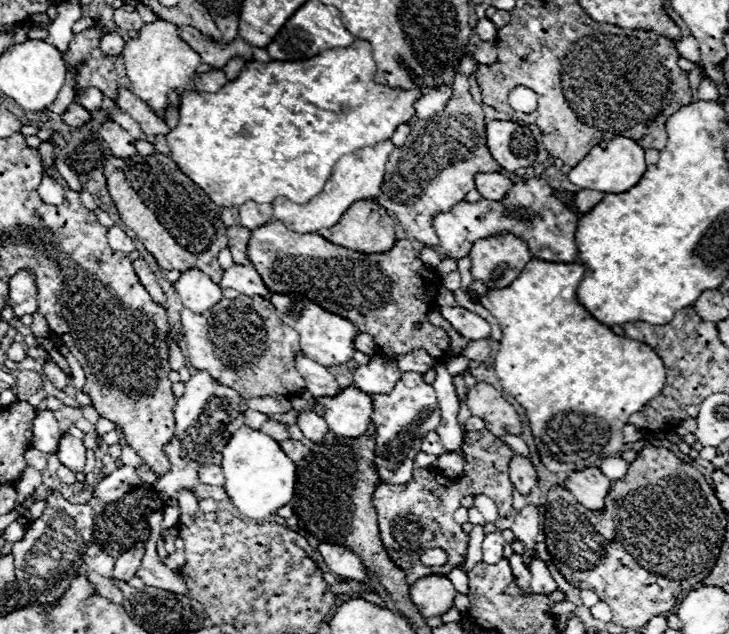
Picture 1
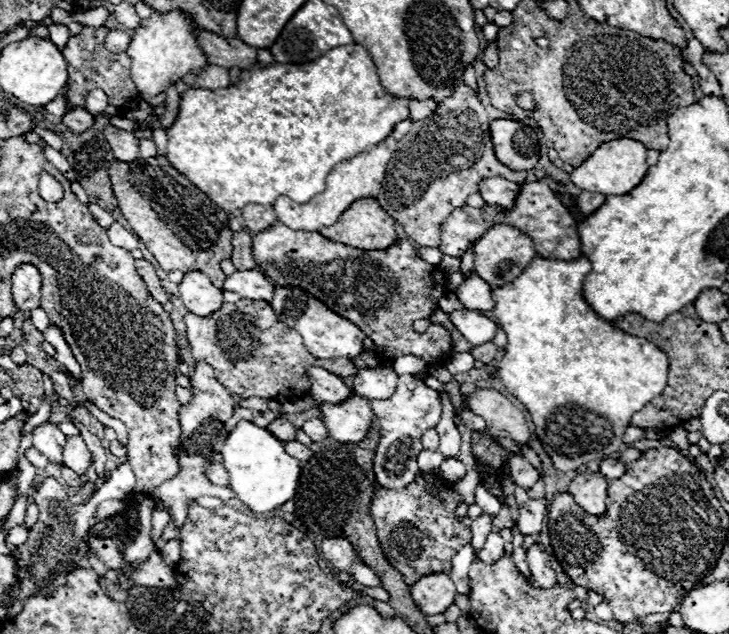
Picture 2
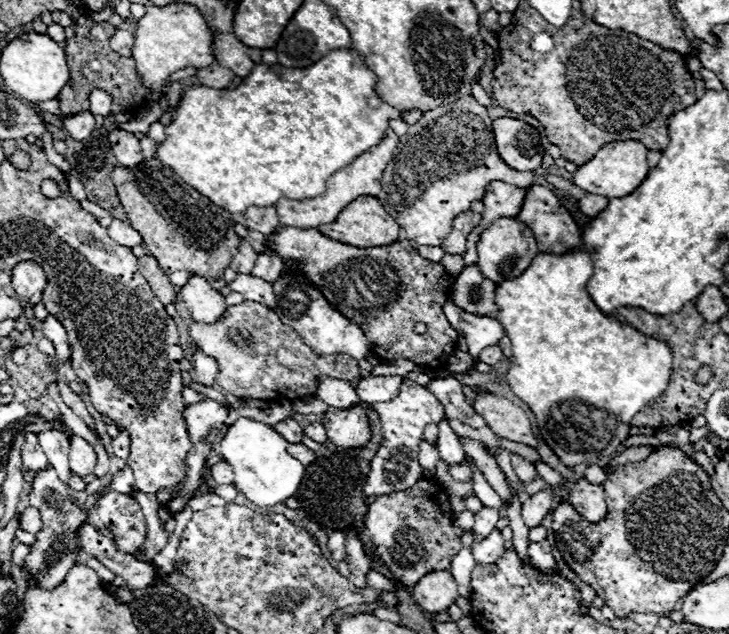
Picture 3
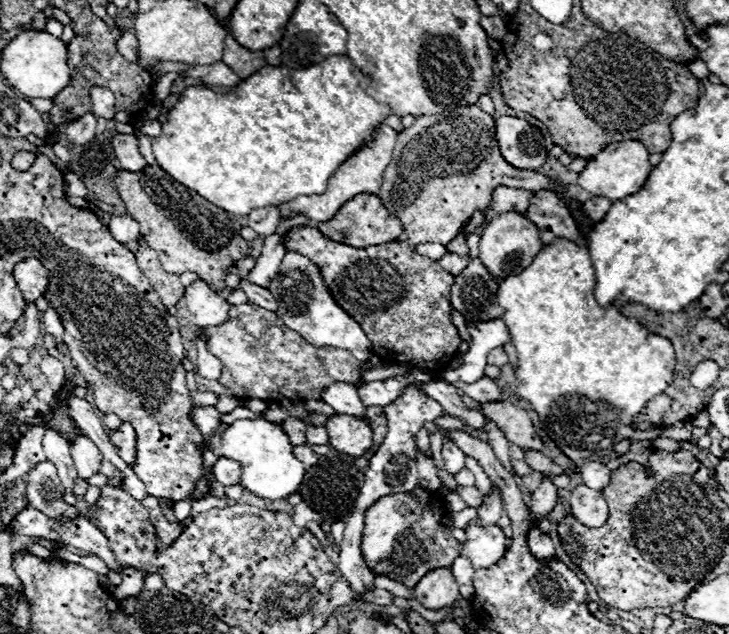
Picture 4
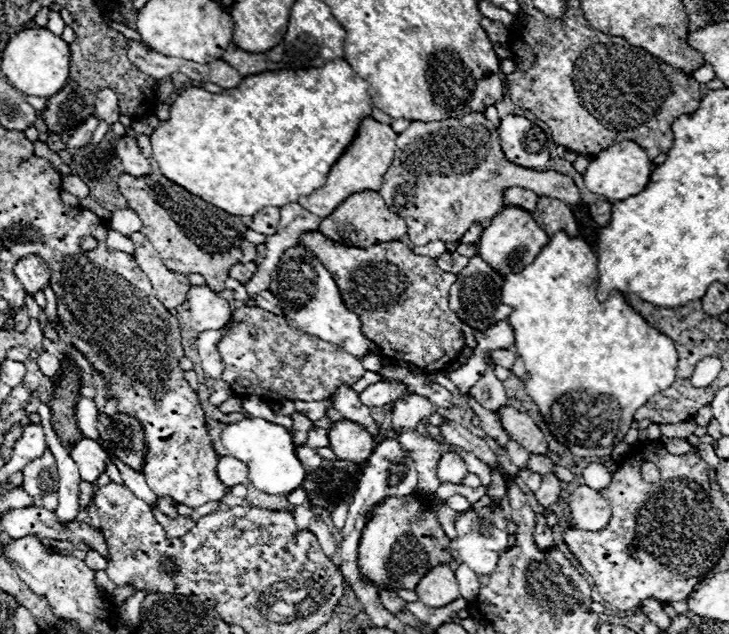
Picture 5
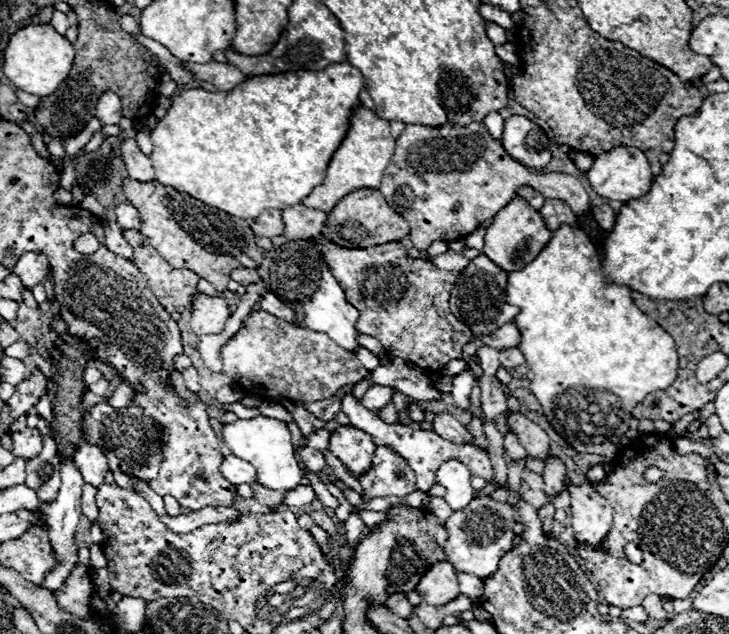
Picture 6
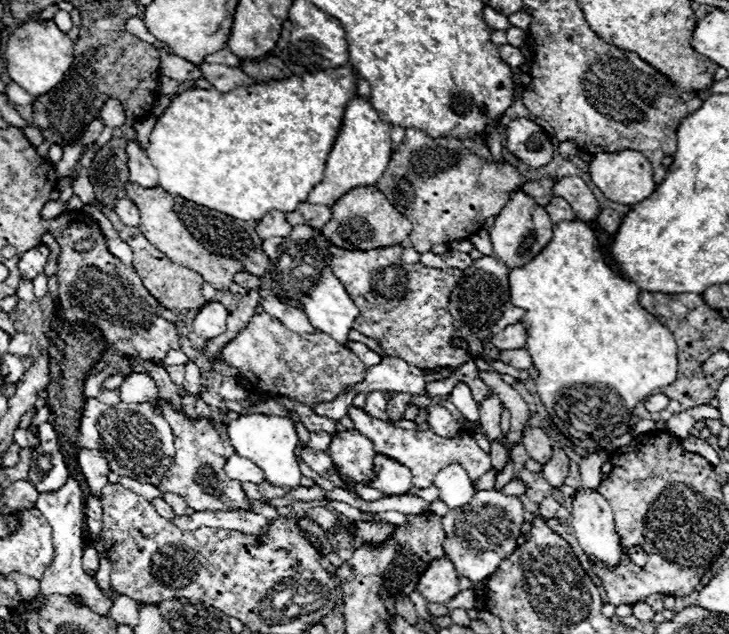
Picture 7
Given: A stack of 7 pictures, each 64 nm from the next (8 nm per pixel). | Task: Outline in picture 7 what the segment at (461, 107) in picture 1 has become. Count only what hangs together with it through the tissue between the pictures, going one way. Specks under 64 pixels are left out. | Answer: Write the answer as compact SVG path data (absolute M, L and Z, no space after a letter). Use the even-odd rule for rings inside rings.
M408 128L376 188L412 222L412 248L424 254L434 244L448 244L476 234L486 218L496 216L506 206L520 182L518 170L510 164L494 164L488 146L480 140L434 140L418 128ZM558 178L552 192L554 196L562 196L574 208L576 218L582 218L586 222L598 220L600 204L582 178Z

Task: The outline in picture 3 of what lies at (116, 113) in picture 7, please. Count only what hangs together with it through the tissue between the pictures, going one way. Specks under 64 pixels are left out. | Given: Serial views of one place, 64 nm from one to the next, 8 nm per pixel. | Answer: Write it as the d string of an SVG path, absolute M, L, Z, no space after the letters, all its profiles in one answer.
M92 90L90 92L90 112L94 116L110 116L112 96L106 90Z

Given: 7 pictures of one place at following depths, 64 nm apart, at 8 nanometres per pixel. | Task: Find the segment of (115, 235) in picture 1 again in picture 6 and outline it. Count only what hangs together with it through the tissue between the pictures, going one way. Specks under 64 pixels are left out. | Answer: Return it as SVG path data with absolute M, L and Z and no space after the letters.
M130 202L116 206L114 212L116 212L116 216L118 216L116 224L118 224L120 228L126 228L126 230L132 230L132 228L138 230L138 228L140 228L140 216L138 216L136 208L134 208Z

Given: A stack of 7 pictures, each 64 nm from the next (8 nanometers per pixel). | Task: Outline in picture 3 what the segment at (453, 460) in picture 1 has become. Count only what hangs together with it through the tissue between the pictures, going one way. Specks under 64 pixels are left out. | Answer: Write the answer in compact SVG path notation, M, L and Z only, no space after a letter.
M460 464L460 466L450 466L450 474L452 474L452 478L458 480L458 482L468 482L468 480L472 478L470 468L464 466L464 464Z

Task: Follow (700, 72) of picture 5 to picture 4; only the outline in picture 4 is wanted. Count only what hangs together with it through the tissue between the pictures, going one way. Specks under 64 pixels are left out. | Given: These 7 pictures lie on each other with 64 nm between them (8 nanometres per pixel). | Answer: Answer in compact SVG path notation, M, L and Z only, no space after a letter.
M697 58L688 64L688 68L698 79L707 79L710 75L710 71L708 70L706 63L700 58Z

